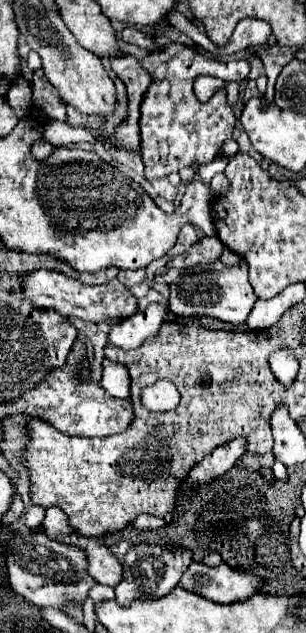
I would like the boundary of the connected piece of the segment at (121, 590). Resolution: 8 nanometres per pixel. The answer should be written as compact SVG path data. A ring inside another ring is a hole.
M147 544L131 546L123 562L123 580L115 588L117 604L129 606L133 600L159 600L167 596L179 584L179 578L183 576L183 572L191 562L193 562L191 552L179 552Z

